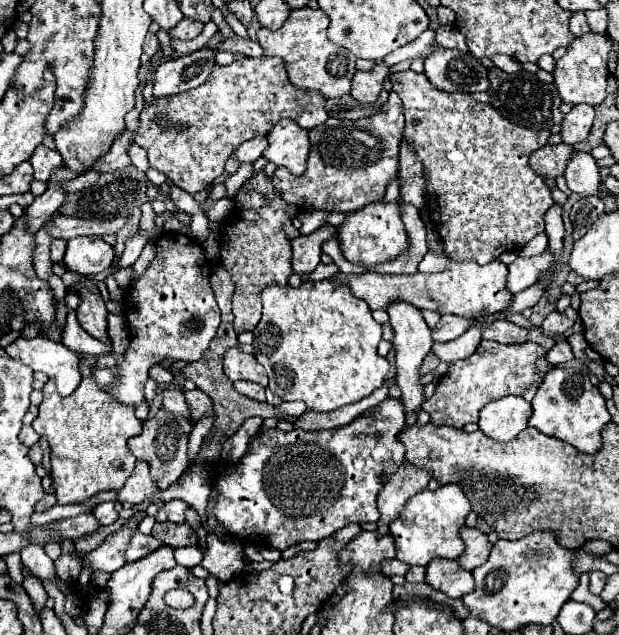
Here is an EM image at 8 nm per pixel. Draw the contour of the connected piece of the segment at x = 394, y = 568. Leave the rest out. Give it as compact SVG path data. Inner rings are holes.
M395 558L395 560L385 560L385 562L381 564L381 570L383 570L383 574L387 574L387 576L405 576L409 568L411 568L409 564L405 564L405 562L397 560L397 558Z

